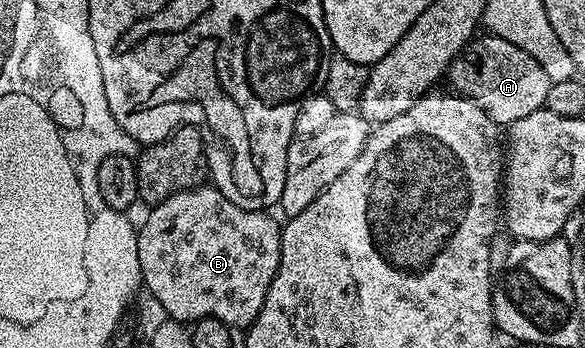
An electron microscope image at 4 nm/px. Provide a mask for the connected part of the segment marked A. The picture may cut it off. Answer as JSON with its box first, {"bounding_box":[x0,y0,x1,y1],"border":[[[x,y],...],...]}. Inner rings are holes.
{"bounding_box":[449,33,551,125],"border":[[[483,33],[472,38],[467,46],[451,62],[449,78],[456,92],[472,99],[493,122],[509,125],[529,113],[537,113],[547,106],[551,78],[541,65],[525,49],[513,45],[490,33]],[[480,38],[480,39],[479,39]]]}

